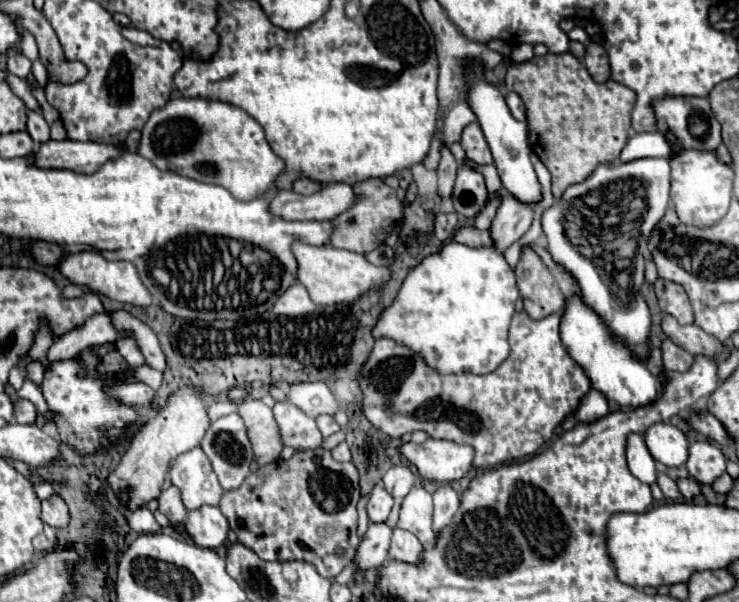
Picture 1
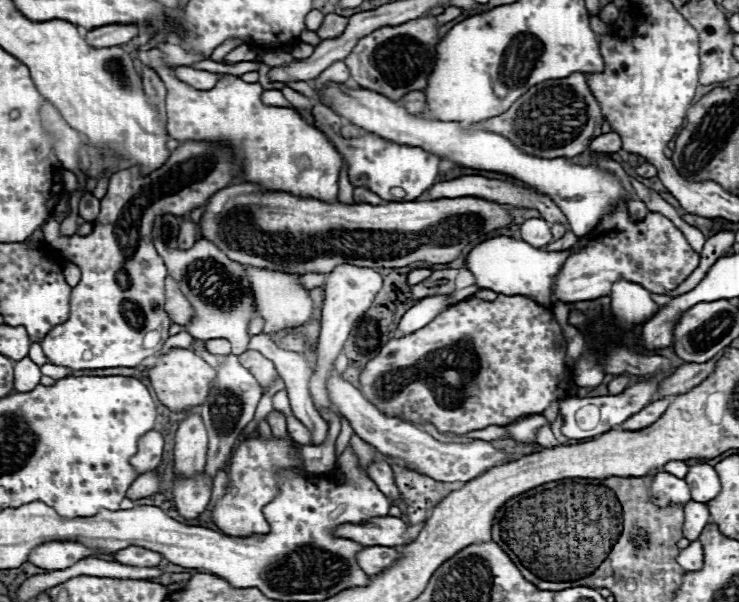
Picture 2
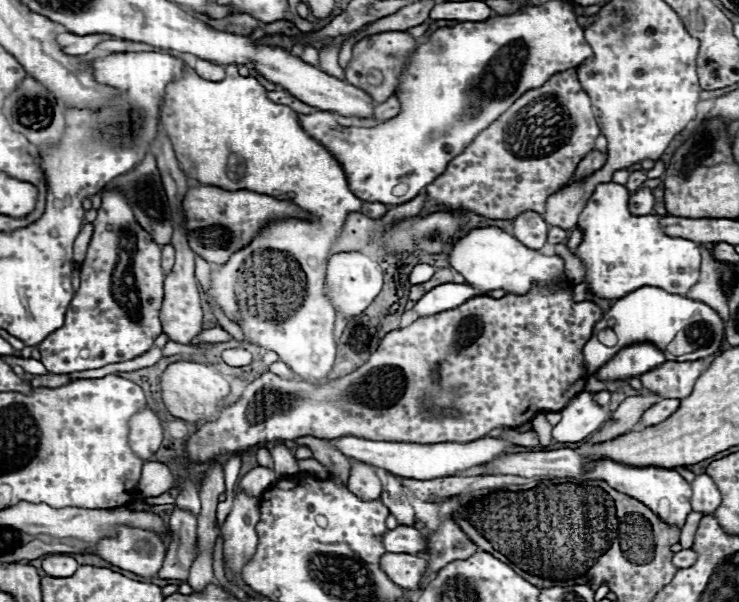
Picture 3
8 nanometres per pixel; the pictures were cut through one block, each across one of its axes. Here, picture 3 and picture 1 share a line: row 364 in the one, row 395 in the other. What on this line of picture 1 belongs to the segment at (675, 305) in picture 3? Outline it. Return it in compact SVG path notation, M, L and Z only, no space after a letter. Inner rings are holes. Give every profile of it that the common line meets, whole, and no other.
M590 390L582 398L582 404L578 406L574 416L580 422L586 422L586 420L598 420L598 416L606 416L606 414L608 414L608 402L606 402L606 398L598 390Z

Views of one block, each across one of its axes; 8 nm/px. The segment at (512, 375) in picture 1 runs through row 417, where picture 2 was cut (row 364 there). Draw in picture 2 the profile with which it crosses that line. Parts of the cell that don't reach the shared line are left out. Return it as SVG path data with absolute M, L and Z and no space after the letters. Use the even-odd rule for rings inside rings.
M500 294L492 302L472 296L444 310L428 326L386 342L360 372L360 390L382 414L414 422L414 426L432 424L438 432L466 434L492 424L508 426L520 418L542 414L552 402L570 396L570 378L572 372L566 366L566 338L552 310L524 296Z

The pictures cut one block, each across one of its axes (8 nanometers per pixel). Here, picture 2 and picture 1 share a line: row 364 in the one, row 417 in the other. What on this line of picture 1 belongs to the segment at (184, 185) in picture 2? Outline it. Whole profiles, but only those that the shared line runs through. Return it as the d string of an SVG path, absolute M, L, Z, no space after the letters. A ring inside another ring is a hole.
M74 358L66 362L52 362L52 368L46 372L42 382L48 406L58 412L56 426L62 442L74 446L80 454L92 454L116 438L126 438L128 426L138 422L136 408L108 398L106 392L102 392L102 386L104 382L90 378ZM78 374L84 374L84 378L78 378Z

